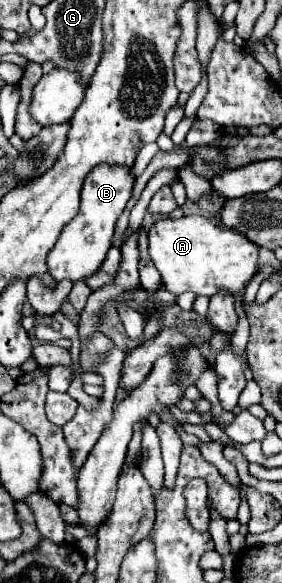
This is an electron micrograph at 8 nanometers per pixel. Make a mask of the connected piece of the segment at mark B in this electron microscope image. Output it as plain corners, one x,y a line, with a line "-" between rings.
101,163
101,167
95,167
85,177
85,183
81,189
79,213
63,227
61,237
57,239
57,243
47,255
47,267
55,279
83,281
85,277
99,271
111,247
115,223
123,213
127,201
131,199
133,183
135,183
135,177
131,173
131,167
109,167
109,163

